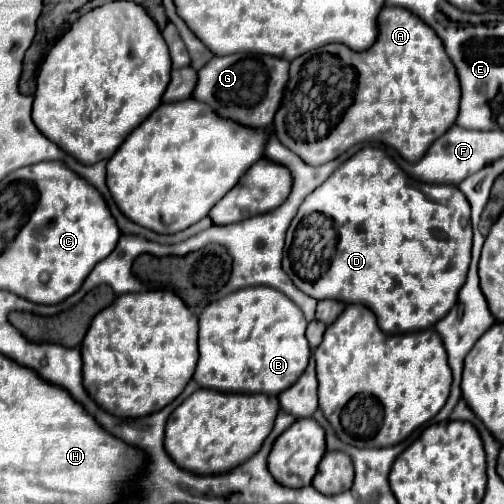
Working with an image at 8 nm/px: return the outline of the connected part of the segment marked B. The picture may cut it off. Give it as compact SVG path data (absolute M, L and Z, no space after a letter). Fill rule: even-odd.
M255 286L237 290L213 304L209 304L199 316L199 362L193 374L193 380L199 388L209 388L217 392L235 392L235 394L273 394L277 396L303 374L303 368L309 362L311 350L305 338L307 320L299 312L297 304L291 304L287 296L275 292L275 288Z

